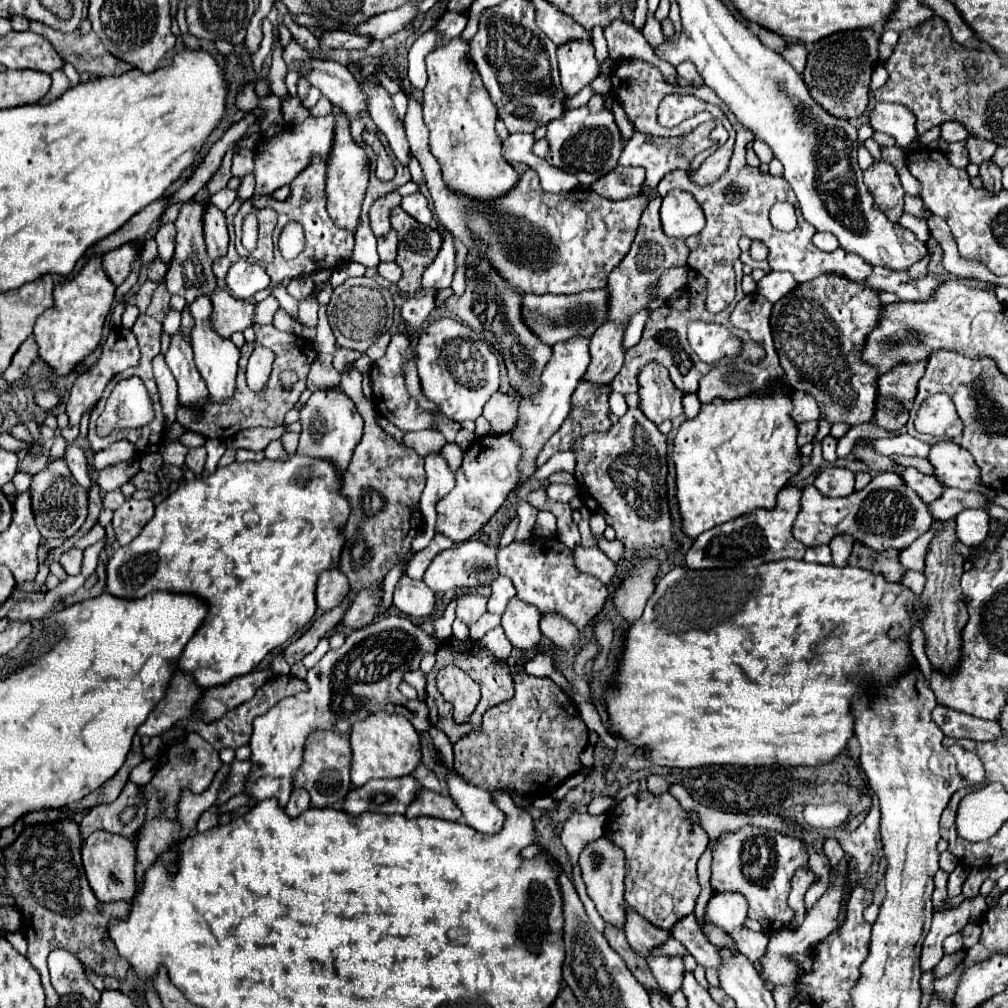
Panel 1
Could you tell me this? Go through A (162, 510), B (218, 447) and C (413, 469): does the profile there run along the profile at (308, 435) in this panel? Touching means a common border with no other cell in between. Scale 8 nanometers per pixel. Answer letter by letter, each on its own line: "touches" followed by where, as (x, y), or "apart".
A: touches (321, 459)
B: apart
C: touches (362, 429)

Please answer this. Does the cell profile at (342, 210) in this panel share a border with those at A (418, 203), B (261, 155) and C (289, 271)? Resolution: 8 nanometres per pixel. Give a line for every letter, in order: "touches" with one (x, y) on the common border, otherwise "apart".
A: apart
B: touches (333, 135)
C: touches (326, 204)

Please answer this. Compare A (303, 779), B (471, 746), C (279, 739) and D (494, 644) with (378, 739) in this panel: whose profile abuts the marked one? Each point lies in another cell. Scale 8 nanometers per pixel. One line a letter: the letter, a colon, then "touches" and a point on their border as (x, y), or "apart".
A: touches (350, 760)
B: apart
C: touches (387, 713)
D: apart

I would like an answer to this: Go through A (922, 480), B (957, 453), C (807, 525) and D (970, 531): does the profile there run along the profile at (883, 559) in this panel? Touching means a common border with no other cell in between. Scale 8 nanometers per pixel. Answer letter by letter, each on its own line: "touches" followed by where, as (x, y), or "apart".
A: apart
B: apart
C: touches (876, 550)
D: apart

